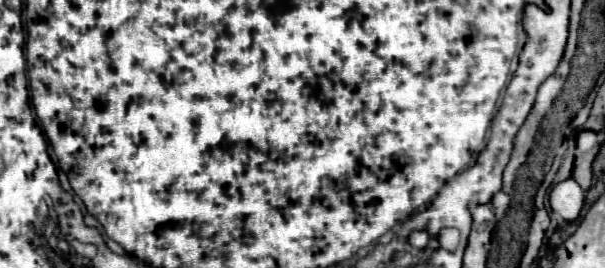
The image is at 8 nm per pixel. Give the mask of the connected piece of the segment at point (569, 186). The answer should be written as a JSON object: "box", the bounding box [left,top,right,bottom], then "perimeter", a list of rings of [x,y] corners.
{"box":[549,178,585,220],"perimeter":[[[569,178],[565,182],[559,182],[553,186],[551,194],[549,194],[549,202],[551,208],[565,220],[575,220],[583,208],[583,196],[585,192],[581,190],[581,186]]]}

